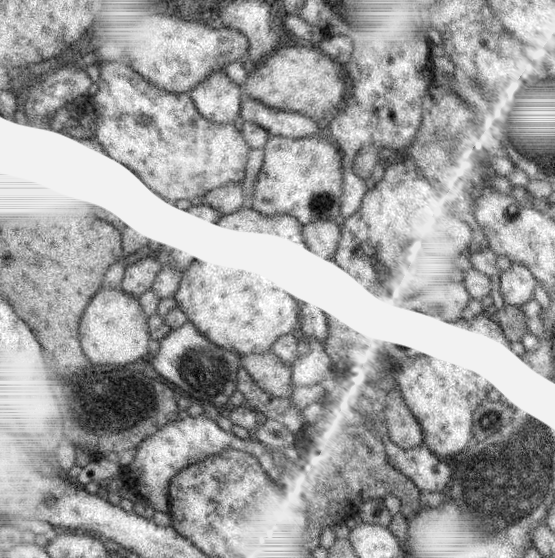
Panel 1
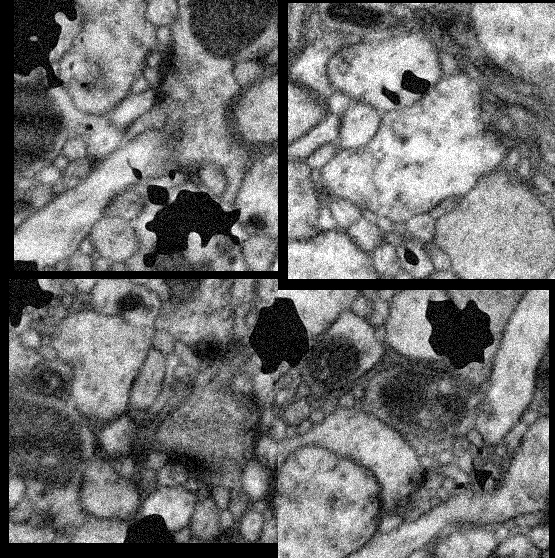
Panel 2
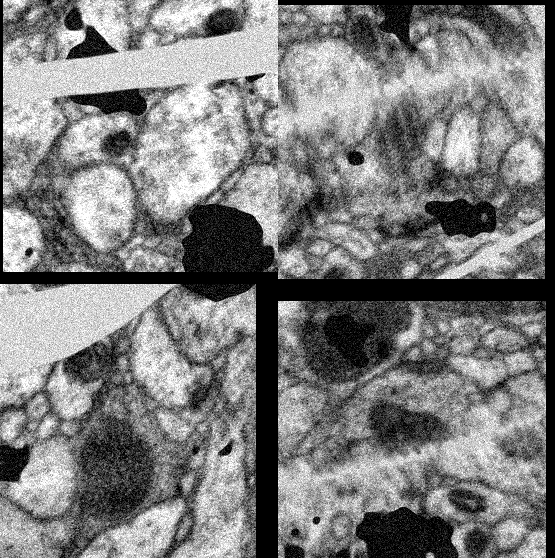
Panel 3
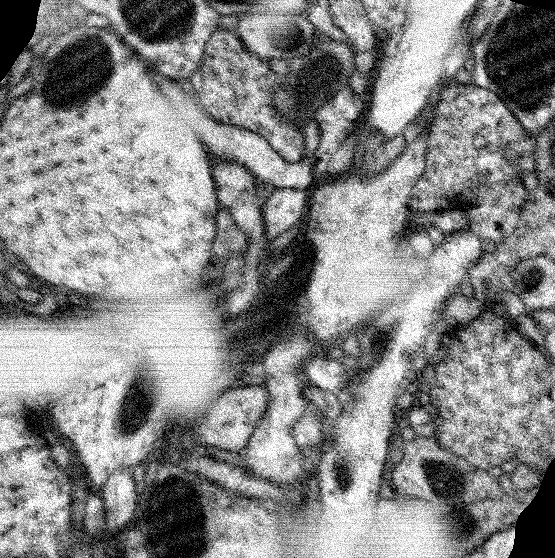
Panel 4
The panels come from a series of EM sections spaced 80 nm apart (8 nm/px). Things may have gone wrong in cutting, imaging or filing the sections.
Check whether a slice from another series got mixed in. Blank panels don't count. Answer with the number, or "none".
4

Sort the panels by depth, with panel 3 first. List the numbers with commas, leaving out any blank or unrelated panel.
3, 1, 2

